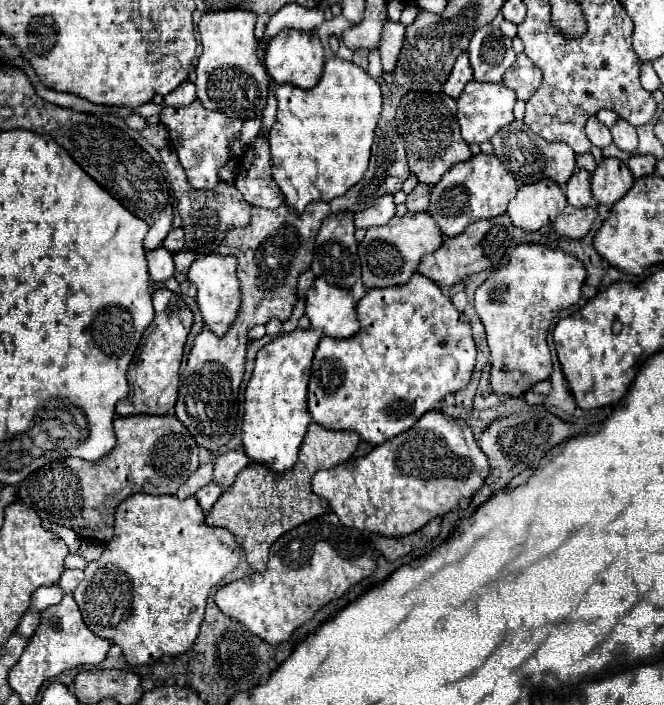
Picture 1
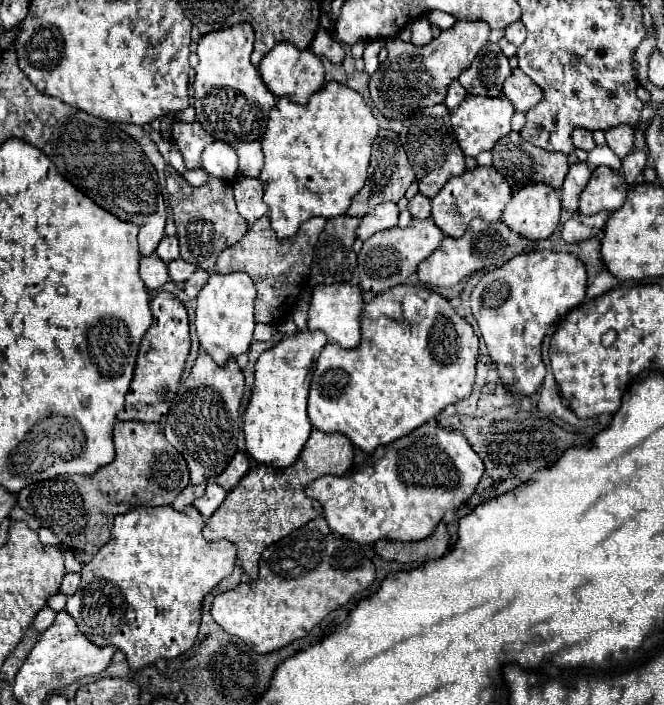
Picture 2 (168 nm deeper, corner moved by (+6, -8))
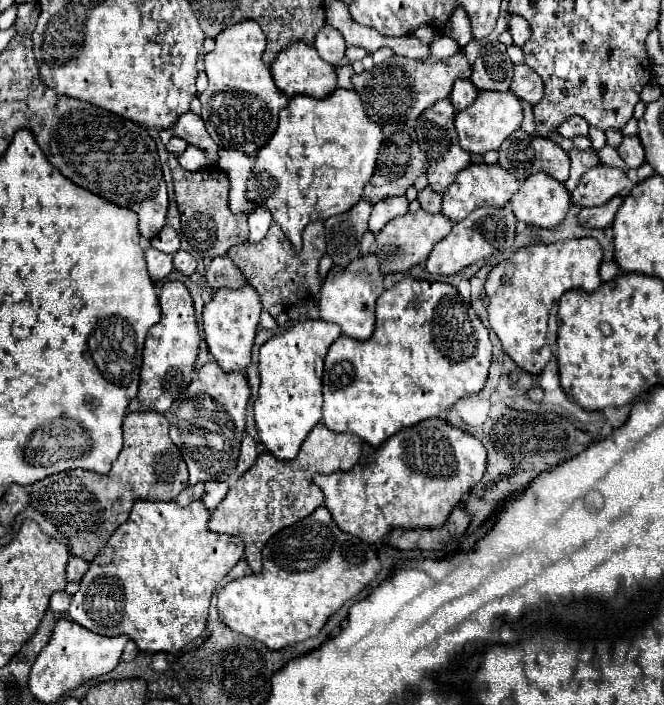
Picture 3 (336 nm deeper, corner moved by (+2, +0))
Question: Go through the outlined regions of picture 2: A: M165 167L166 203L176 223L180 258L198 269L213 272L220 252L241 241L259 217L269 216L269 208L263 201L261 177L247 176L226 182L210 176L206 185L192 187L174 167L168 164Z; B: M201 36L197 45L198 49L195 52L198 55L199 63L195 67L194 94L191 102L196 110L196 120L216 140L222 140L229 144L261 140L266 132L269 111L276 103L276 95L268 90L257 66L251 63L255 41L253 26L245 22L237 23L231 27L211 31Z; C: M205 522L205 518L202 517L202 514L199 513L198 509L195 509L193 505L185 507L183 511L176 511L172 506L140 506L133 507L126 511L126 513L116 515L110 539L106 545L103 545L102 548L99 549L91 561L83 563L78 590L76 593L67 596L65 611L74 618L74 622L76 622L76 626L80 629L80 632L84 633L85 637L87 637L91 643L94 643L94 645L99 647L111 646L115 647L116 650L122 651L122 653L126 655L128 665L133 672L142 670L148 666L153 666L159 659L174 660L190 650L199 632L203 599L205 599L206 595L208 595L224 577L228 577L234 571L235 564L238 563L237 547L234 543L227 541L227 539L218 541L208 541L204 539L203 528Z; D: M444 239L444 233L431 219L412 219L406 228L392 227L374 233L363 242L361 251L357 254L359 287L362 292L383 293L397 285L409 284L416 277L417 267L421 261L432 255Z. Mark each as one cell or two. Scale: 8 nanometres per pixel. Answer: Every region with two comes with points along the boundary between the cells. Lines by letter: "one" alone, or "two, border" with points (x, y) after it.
A: two, border (231, 182), (230, 188), (237, 212), (248, 226)
B: one
C: one
D: one

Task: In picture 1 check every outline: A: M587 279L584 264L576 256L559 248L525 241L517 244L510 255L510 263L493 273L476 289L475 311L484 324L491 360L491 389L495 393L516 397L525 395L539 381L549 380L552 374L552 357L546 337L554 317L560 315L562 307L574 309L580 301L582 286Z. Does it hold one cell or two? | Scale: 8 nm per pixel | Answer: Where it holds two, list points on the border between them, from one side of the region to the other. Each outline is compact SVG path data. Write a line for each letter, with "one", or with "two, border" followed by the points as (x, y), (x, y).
A: one

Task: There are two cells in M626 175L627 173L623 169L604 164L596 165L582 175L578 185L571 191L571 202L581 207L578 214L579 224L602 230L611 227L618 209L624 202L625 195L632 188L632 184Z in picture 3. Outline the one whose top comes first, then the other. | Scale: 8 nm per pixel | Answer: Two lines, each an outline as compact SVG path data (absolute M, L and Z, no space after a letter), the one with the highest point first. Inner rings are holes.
M604 164L596 165L582 175L571 191L571 202L581 208L598 207L616 195L627 195L632 184L623 169Z
M619 194L598 207L581 208L578 214L579 224L582 226L593 227L593 229L605 229L611 227L616 217L618 209L624 202L625 195Z

